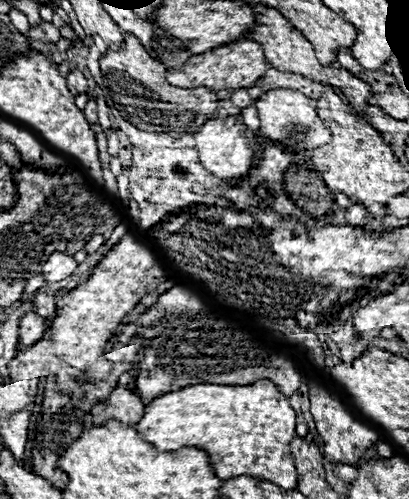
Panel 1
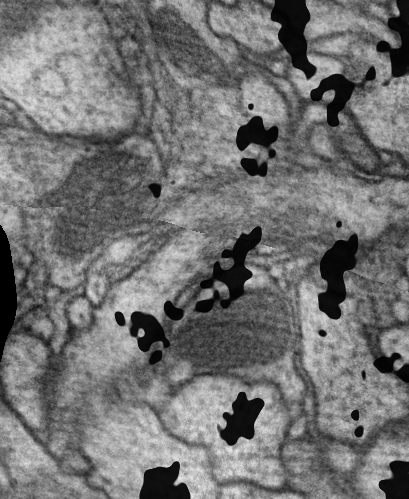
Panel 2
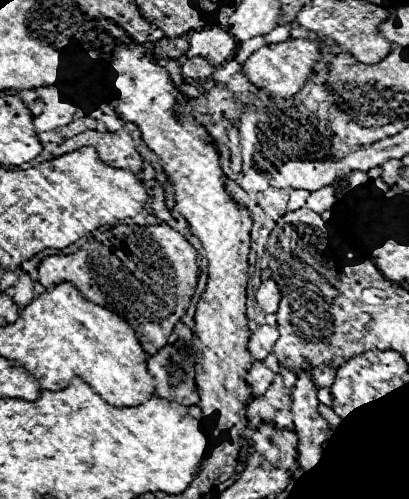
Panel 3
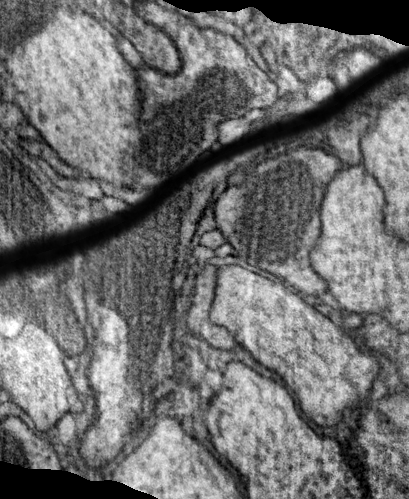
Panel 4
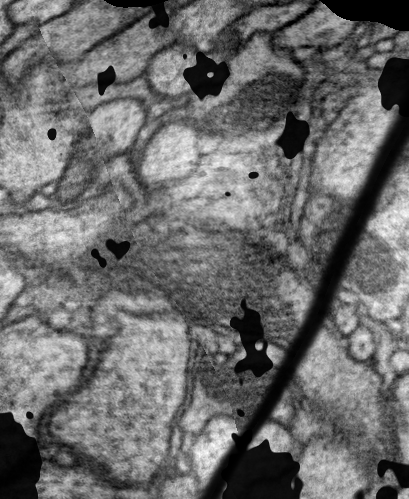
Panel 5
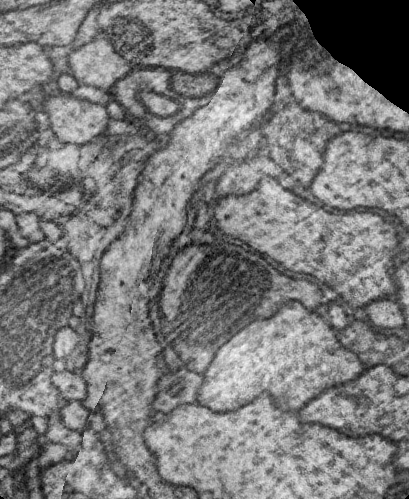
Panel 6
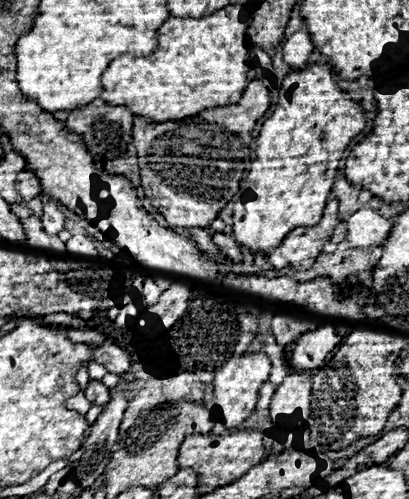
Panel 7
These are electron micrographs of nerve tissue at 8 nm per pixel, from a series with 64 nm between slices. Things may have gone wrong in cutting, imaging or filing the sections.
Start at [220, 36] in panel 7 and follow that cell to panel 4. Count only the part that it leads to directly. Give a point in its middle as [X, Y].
[365, 270]

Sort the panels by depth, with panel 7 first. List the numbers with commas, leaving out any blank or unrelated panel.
7, 3, 6, 2, 5, 1, 4

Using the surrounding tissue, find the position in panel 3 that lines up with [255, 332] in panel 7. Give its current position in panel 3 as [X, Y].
[242, 89]

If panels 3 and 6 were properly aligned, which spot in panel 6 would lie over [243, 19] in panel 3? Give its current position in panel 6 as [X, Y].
[107, 64]

